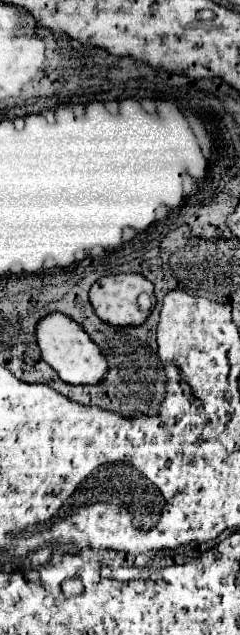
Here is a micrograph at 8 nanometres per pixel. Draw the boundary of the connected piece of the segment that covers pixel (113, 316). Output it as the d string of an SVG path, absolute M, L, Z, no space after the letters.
M140 273L100 277L90 289L90 303L96 315L114 327L146 323L150 313L138 307L138 295L154 291L154 285Z

